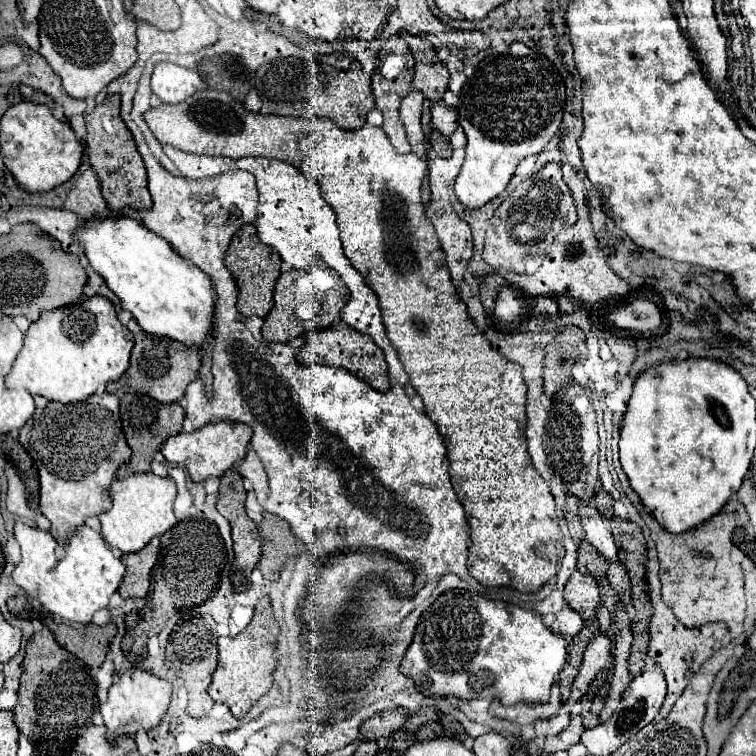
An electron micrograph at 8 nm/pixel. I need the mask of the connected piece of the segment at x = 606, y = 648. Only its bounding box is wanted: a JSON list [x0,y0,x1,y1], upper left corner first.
[570,633,610,701]

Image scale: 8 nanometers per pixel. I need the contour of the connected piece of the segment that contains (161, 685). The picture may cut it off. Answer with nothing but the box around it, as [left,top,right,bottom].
[100,669,172,743]

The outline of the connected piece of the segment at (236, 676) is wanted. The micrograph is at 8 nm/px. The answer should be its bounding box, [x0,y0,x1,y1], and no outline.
[208,597,278,711]

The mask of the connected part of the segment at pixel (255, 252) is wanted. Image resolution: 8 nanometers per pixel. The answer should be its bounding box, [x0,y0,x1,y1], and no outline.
[224,223,282,317]

